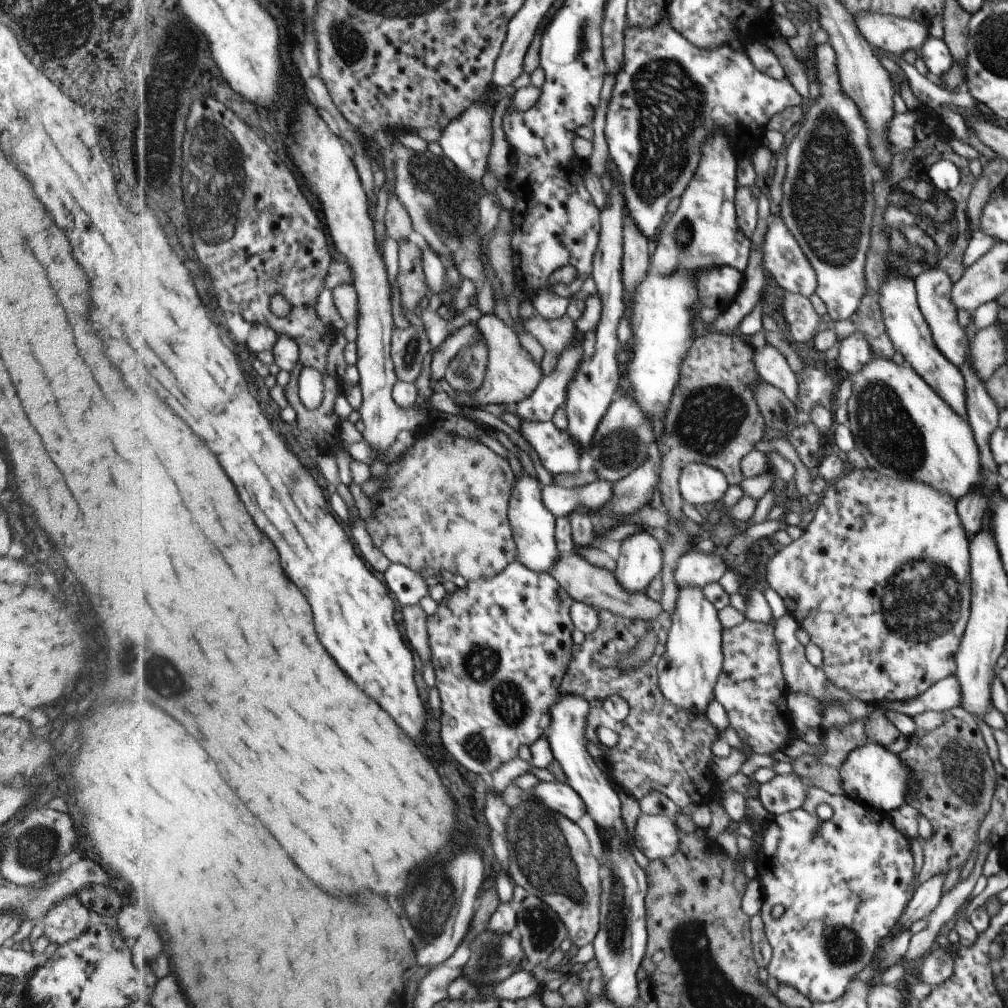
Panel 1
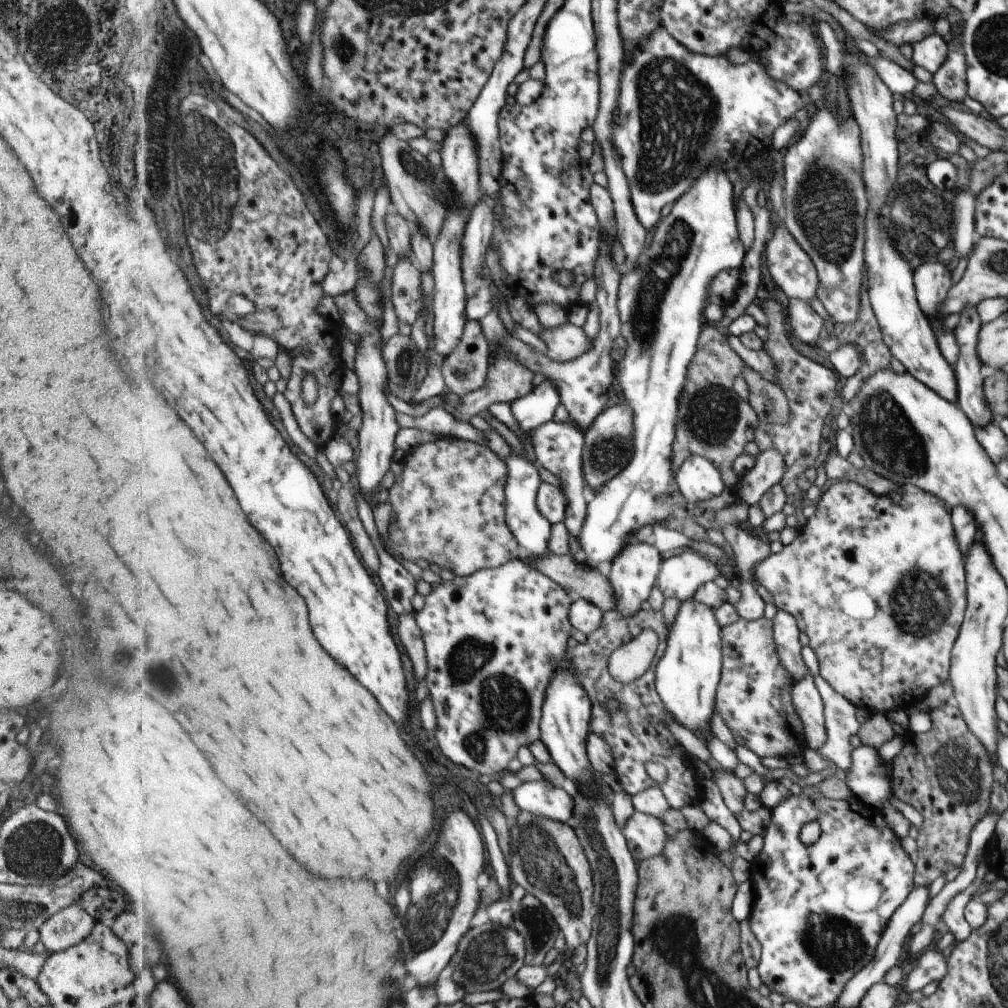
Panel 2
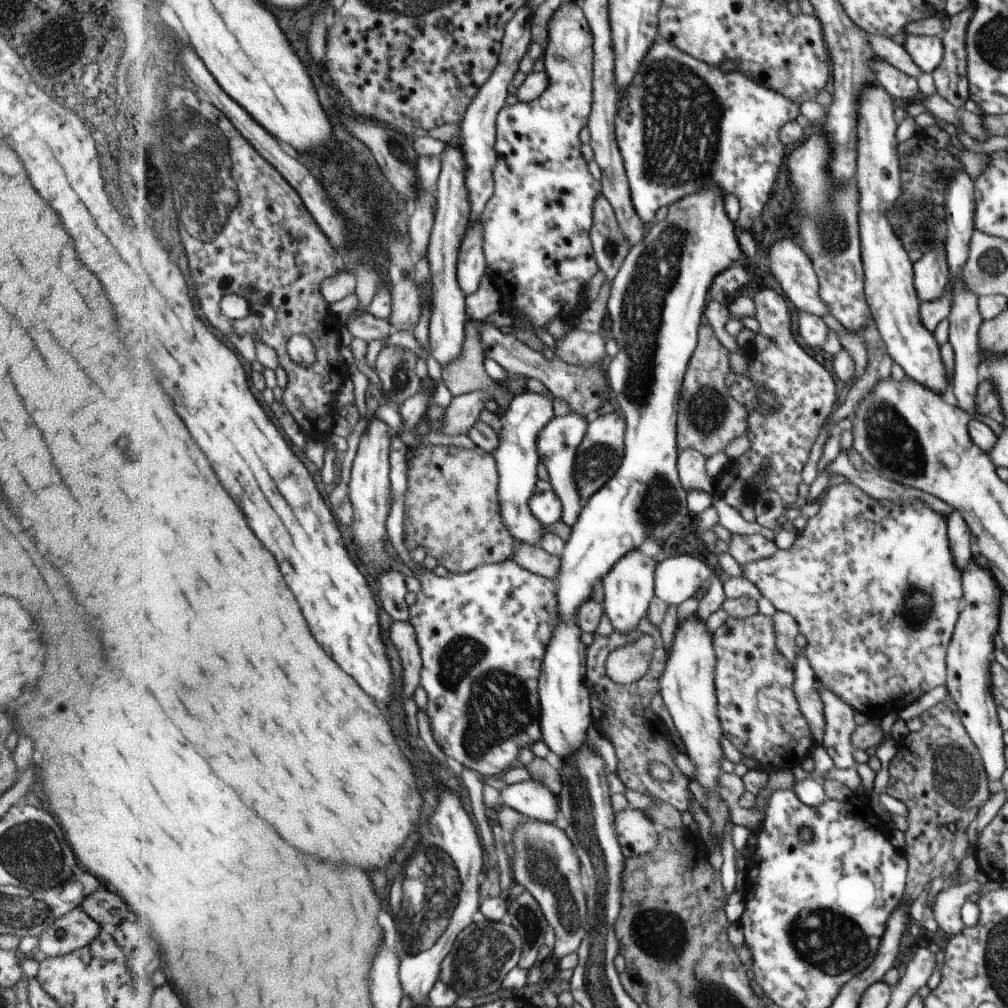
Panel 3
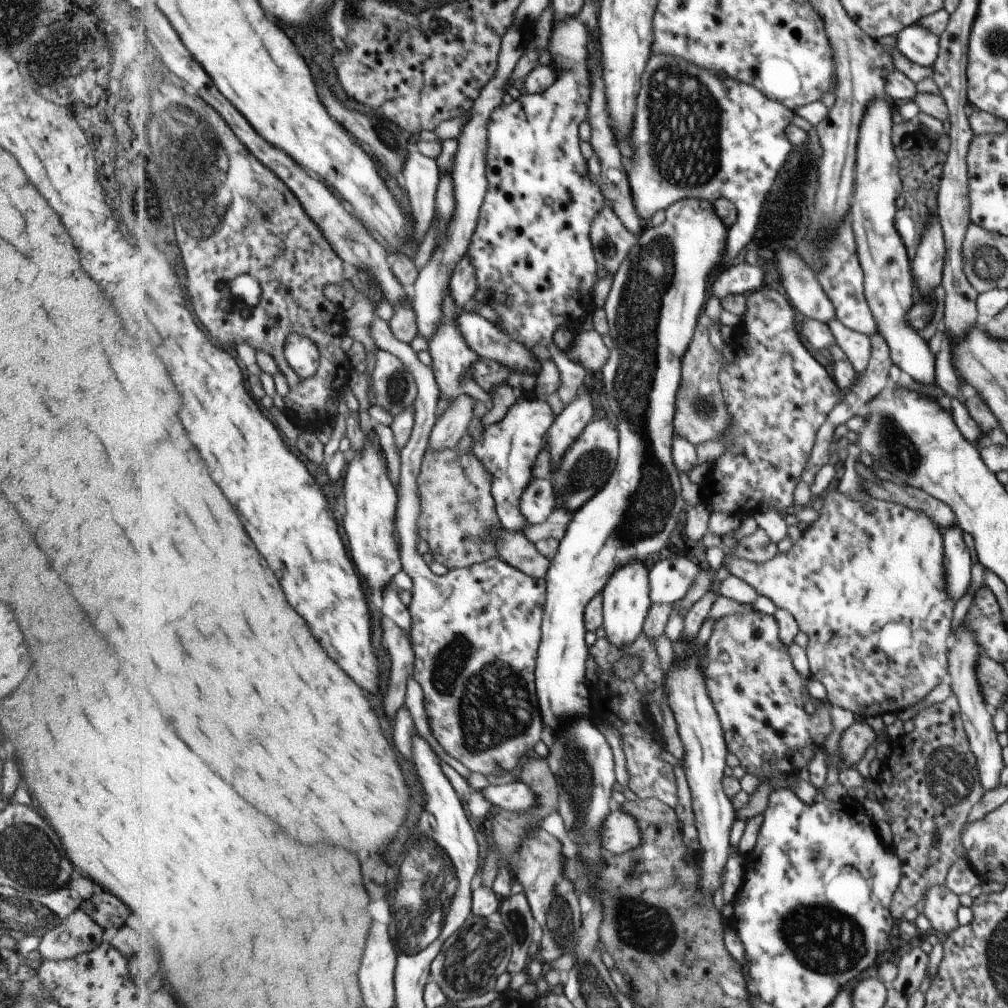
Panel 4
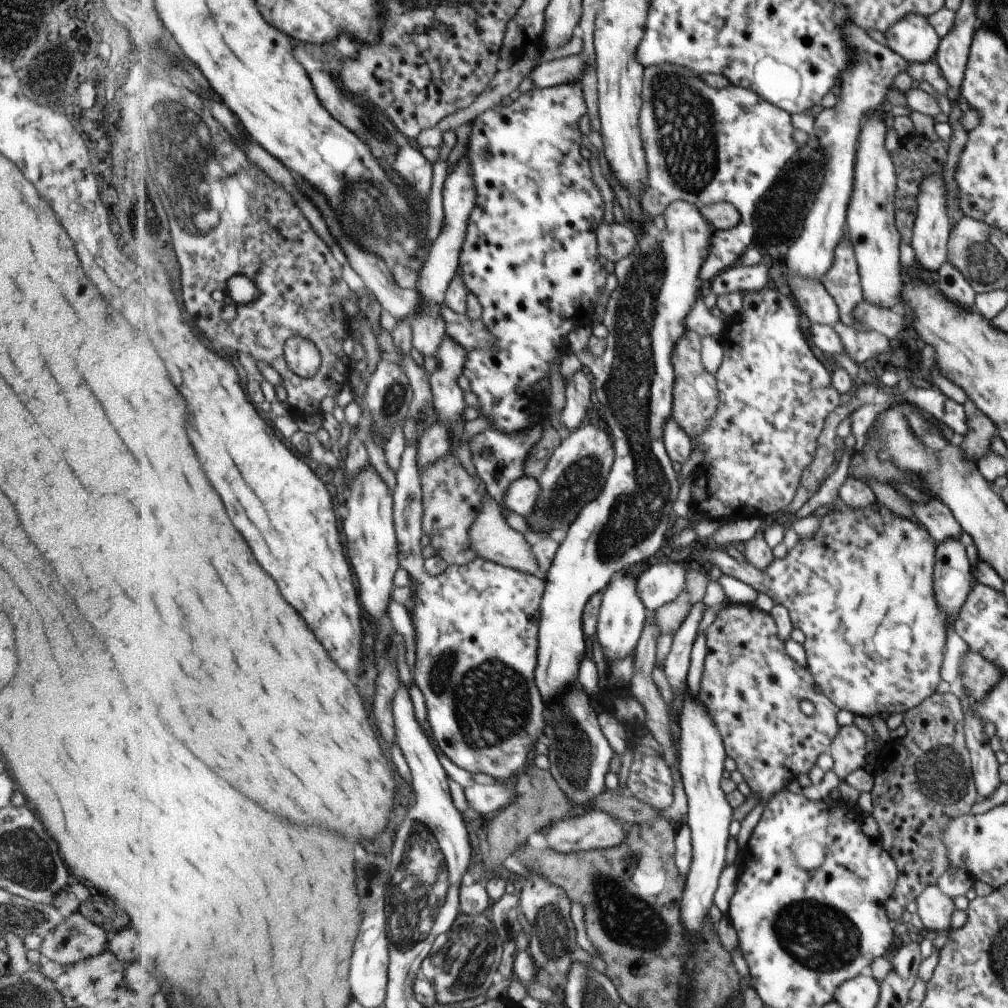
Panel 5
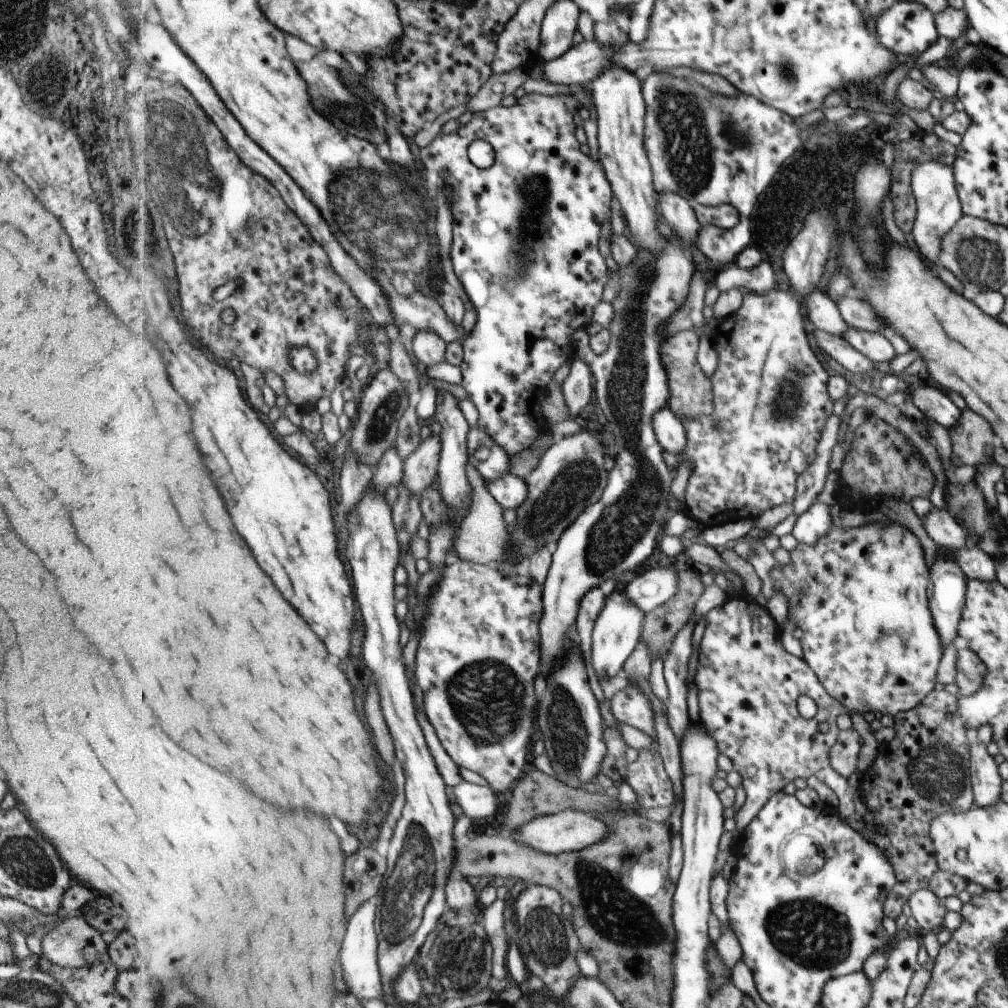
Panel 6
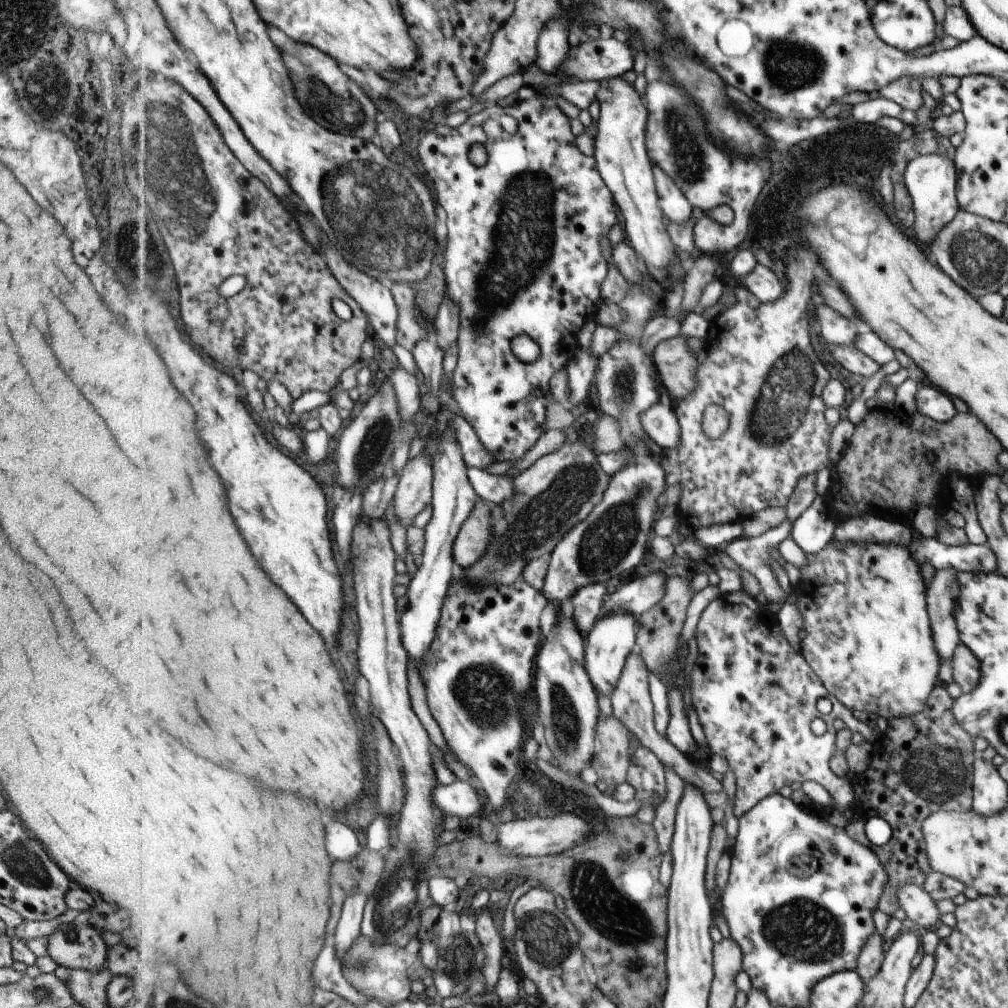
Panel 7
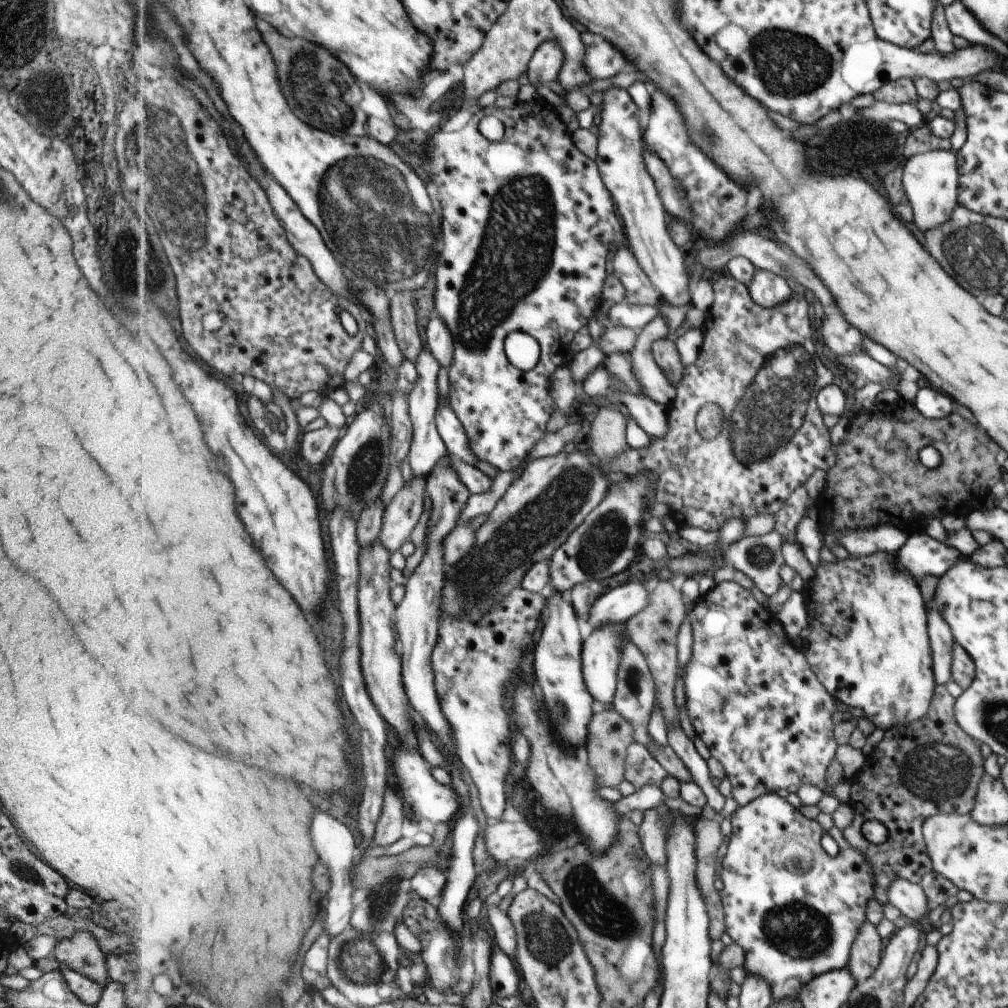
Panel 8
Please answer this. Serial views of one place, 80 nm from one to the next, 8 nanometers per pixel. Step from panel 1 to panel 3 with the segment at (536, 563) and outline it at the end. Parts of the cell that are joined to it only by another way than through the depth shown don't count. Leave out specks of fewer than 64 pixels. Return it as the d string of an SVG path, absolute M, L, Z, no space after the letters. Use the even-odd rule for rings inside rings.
M530 391L513 396L510 407L499 418L502 425L502 429L498 433L500 447L493 453L500 470L498 491L500 494L500 512L504 518L504 523L517 541L534 547L540 546L540 542L546 535L546 526L533 514L530 507L530 500L540 481L539 476L537 476L540 461L538 438L539 433L555 418L555 412L553 412L554 397L553 394L549 396L547 392L534 393Z

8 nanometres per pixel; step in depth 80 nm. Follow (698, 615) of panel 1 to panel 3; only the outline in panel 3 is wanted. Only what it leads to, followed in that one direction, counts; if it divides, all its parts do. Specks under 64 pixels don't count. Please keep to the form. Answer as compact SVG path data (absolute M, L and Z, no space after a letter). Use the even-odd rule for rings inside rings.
M693 615L680 624L672 641L673 644L668 652L668 662L665 665L663 677L660 678L659 693L672 717L674 726L686 744L685 752L696 768L696 776L693 780L708 790L708 808L706 811L714 820L714 833L718 838L717 845L720 846L721 837L725 832L725 826L727 826L727 818L729 818L729 807L719 792L720 774L723 773L722 762L725 757L723 746L721 746L721 736L724 735L724 730L718 710L716 687L718 656L716 643L714 642L714 632L707 628L707 619L700 619L697 615Z

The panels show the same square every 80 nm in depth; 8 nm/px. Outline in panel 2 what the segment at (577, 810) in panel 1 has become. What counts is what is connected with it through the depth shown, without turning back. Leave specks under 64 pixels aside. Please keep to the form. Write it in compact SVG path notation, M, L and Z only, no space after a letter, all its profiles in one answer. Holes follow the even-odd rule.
M544 778L539 781L527 781L511 792L520 810L531 811L534 815L557 819L565 823L569 822L576 813L576 800L572 797L570 786L560 787Z

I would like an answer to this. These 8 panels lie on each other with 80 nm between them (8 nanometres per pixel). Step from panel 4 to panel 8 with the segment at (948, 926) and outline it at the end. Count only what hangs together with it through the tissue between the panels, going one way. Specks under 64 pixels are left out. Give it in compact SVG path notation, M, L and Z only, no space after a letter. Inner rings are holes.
M905 879L893 881L886 895L888 903L897 908L901 916L914 922L927 916L931 908L918 883Z

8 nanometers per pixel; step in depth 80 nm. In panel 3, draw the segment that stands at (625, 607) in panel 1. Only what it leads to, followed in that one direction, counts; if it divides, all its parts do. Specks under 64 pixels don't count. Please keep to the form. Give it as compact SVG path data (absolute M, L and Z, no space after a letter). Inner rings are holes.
M517 541L516 554L513 559L529 572L541 575L550 579L557 579L561 570L561 557L549 554L541 546L531 546L530 544Z

